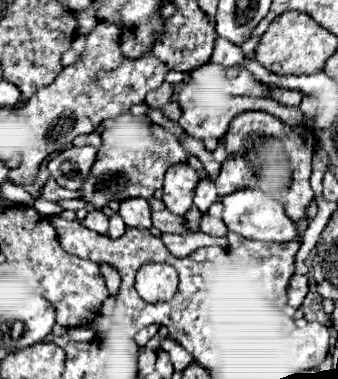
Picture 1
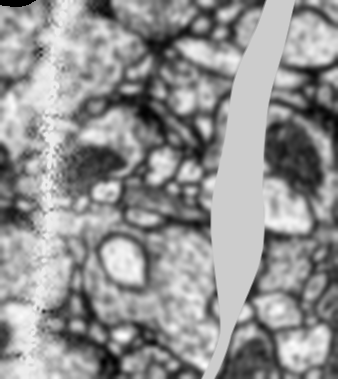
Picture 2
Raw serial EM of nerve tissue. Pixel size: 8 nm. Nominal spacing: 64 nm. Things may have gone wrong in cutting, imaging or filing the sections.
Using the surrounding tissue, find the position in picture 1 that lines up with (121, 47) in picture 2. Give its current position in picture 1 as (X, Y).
(149, 72)

